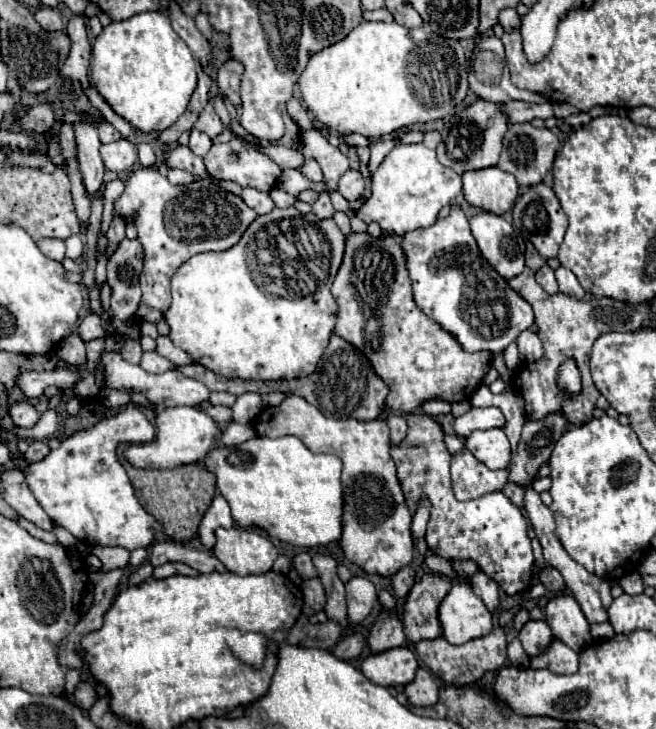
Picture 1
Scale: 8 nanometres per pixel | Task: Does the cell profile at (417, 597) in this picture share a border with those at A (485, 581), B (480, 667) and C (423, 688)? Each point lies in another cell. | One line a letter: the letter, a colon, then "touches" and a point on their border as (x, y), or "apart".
A: apart
B: touches (426, 639)
C: apart

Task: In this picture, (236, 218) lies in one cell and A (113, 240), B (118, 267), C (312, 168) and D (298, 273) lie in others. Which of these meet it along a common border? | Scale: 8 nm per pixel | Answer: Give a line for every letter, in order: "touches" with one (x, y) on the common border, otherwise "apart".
A: touches (121, 218)
B: touches (141, 268)
C: apart
D: touches (202, 252)

